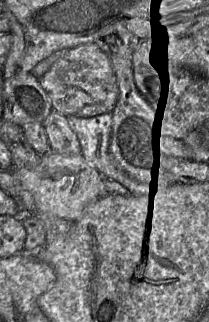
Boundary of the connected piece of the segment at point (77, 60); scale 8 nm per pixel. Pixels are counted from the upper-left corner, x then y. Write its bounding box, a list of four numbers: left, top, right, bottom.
[39,42,116,115]

